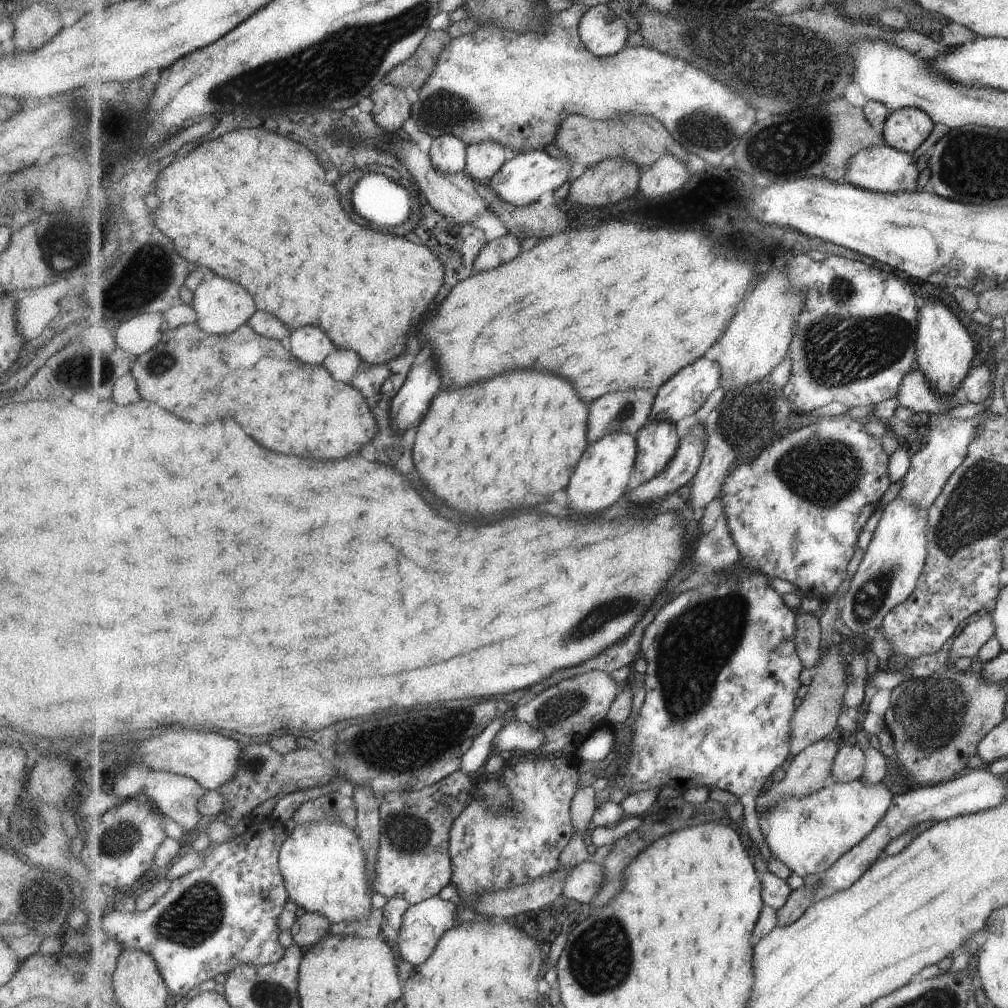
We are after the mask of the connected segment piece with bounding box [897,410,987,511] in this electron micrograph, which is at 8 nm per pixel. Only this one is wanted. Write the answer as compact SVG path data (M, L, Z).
M985 410L966 420L949 419L941 414L931 416L927 424L929 426L927 442L910 457L909 468L901 479L901 488L897 496L913 503L919 511L927 510L941 492L952 470L962 461L969 441L976 435L979 430L978 424L985 417L987 417Z

